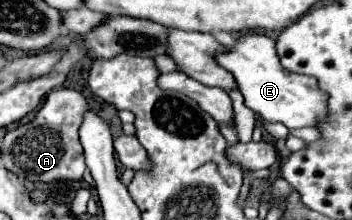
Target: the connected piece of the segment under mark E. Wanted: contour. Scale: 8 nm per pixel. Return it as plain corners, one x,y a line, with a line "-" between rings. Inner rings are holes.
243,34
231,52
219,54
217,60
235,76
245,104
265,122
281,122
287,128
303,128
317,126
327,116
327,94
319,90
317,78
285,70
279,62
273,38
267,38
265,34

